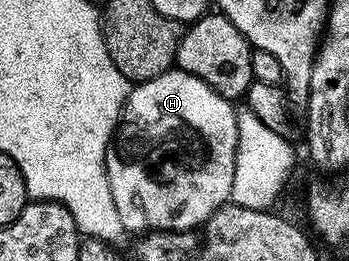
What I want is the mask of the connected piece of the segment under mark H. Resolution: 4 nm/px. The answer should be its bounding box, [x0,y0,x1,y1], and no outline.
[107,70,237,234]

